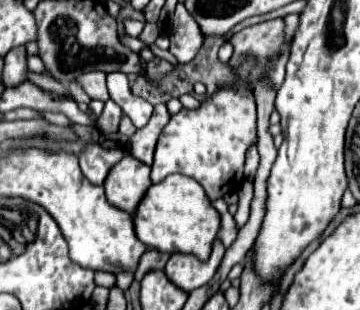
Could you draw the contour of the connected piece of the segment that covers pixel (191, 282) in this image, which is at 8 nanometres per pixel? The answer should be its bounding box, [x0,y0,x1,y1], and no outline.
[164,238,224,292]

